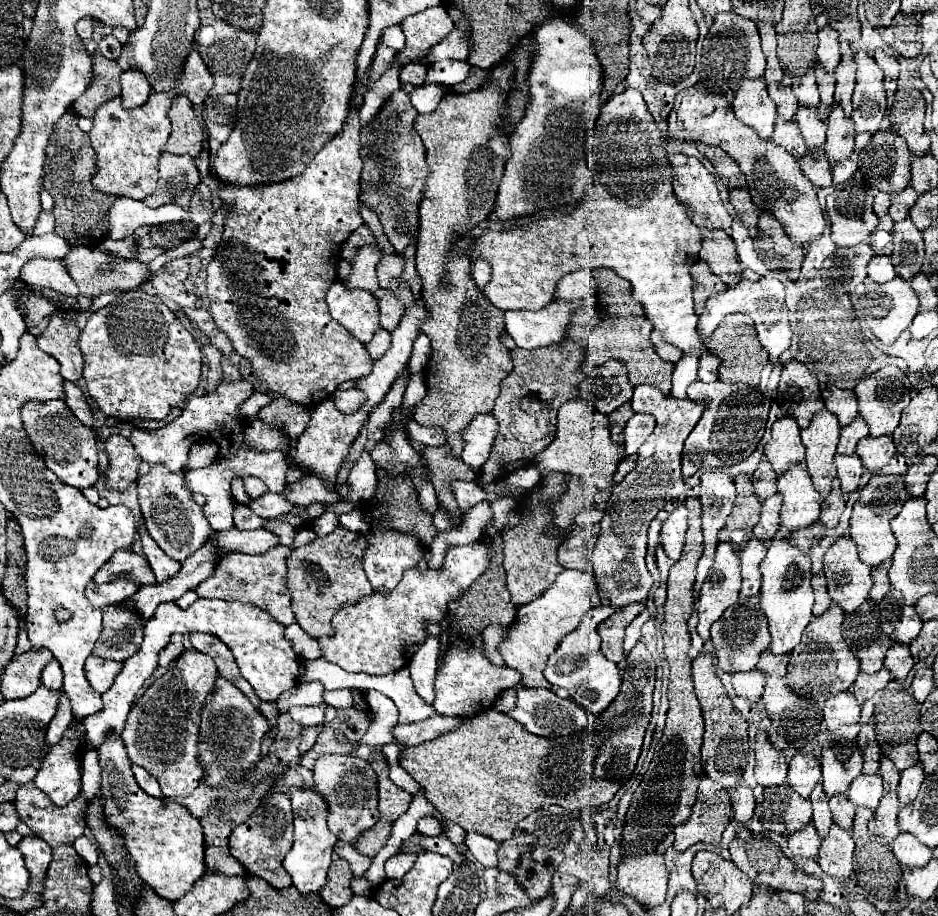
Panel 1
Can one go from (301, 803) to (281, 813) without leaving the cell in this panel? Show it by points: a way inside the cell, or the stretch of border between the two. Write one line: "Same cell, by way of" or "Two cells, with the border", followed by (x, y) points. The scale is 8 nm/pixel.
Two cells, with the border (288, 794), (293, 812), (293, 846), (284, 858), (283, 867), (291, 876), (293, 885)

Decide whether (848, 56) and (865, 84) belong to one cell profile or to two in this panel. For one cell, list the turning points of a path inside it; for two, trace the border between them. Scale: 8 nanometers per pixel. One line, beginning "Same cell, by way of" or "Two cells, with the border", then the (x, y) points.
Two cells, with the border (851, 117), (851, 113), (853, 112), (851, 99), (856, 85), (855, 75), (857, 72), (855, 53)

